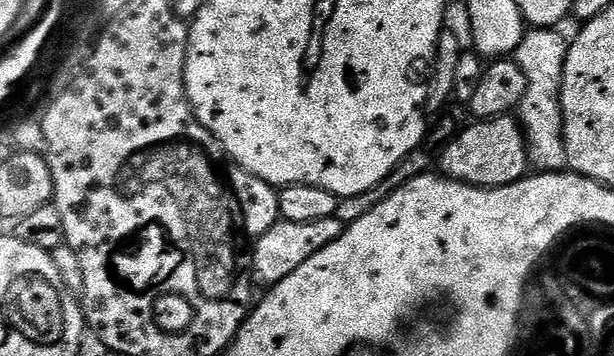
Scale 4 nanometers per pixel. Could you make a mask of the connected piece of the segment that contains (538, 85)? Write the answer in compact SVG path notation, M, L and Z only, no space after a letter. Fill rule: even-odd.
M532 27L525 32L514 59L526 71L526 95L518 110L518 120L528 138L531 164L542 173L558 173L567 166L564 146L564 116L560 106L560 88L564 78L564 64L568 58L569 38L556 33L552 27Z

